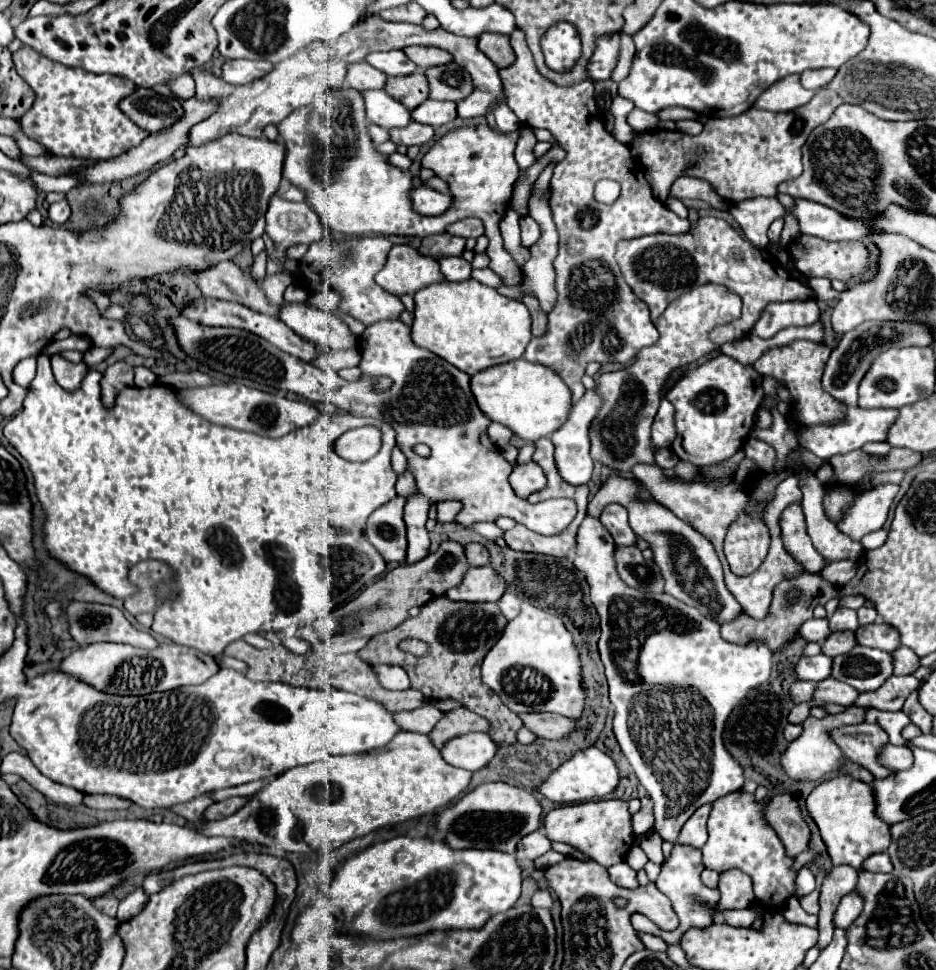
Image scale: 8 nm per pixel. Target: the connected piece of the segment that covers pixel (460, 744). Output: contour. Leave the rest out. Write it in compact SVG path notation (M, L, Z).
M472 732L466 736L458 736L442 748L442 756L448 764L456 768L464 768L470 772L476 772L484 766L488 766L498 750L498 744L482 732Z

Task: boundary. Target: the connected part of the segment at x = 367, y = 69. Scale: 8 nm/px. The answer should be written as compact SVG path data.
M358 62L348 66L348 86L356 90L380 90L386 84L386 74L372 68L368 62Z

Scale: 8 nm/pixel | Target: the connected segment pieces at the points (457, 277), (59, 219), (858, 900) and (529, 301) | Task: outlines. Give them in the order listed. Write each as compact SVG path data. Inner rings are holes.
M446 256L446 258L438 260L438 262L440 262L440 270L442 270L442 274L444 274L446 280L460 282L460 280L470 278L472 266L464 258L460 258L460 256Z
M60 200L60 202L54 202L50 204L48 208L48 218L54 222L54 224L64 224L70 216L70 208L68 208L68 202L66 200Z
M856 890L848 892L848 894L842 898L840 906L838 906L836 926L838 926L838 928L848 928L848 926L860 916L862 908L864 908L864 898L862 898Z
M524 296L522 302L528 306L530 310L530 318L532 318L532 336L544 336L548 332L548 318L546 312L542 312L542 308L538 306L538 300L532 296Z

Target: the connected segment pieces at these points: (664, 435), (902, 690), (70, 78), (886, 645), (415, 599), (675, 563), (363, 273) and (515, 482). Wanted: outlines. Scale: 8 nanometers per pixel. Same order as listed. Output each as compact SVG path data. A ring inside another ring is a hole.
M664 398L658 414L652 424L652 448L662 450L670 448L676 438L676 428L674 428L674 406Z
M890 676L878 692L864 692L856 700L856 706L872 706L878 710L902 710L904 700L918 690L920 680L914 676Z
M22 48L12 54L16 71L34 90L36 100L32 108L22 116L22 132L40 142L46 152L54 156L72 158L110 158L126 152L126 148L138 146L148 132L138 128L120 108L120 100L136 90L136 84L114 74L94 74L82 68L66 68L54 64L30 48Z
M872 622L866 626L858 626L856 630L858 644L880 648L884 652L894 652L900 646L900 634L886 622Z
M446 540L440 544L440 548L432 554L428 554L418 564L400 564L400 568L394 568L386 572L382 578L378 578L372 586L368 586L360 596L350 600L348 604L340 606L334 612L334 618L338 620L340 632L352 636L352 638L374 638L382 632L388 632L408 620L408 610L412 606L424 606L428 600L442 596L442 592L454 588L462 582L466 570L472 566L486 566L490 562L490 552L482 544L466 544L464 546L452 540Z
M612 476L598 490L598 494L590 500L588 514L598 518L602 508L612 502L624 506L628 510L632 530L640 538L650 542L650 548L654 552L654 562L660 566L664 582L666 582L664 590L670 596L682 600L684 604L698 608L706 618L716 620L718 624L736 620L744 610L724 584L722 564L714 552L714 546L702 534L698 534L690 524L686 524L684 520L678 520L678 516L674 516L668 508L660 506L654 500L640 500L636 492L638 492L638 484L634 480Z
M362 236L362 238L346 238L346 240L334 240L334 238L324 238L320 242L314 242L308 246L306 256L302 258L302 274L310 274L314 277L305 277L308 283L304 287L313 290L313 284L321 281L330 282L330 286L344 296L340 310L358 318L366 326L380 322L380 320L396 320L400 312L404 310L404 304L400 302L398 296L386 292L382 286L374 282L374 274L382 270L382 264L386 262L386 256L392 248L392 242L386 236Z
M536 462L516 464L510 474L510 486L520 498L528 498L530 494L542 490L546 486L544 470Z

